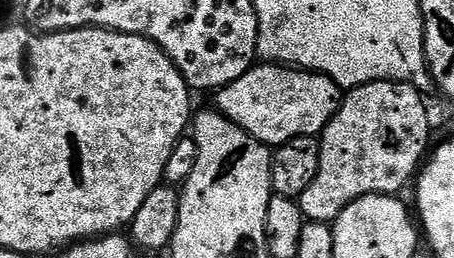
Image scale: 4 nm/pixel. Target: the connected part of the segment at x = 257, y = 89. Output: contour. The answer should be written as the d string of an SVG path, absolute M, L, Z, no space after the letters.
M255 64L251 66L249 72L240 76L240 80L217 91L216 98L218 98L217 109L221 110L225 118L244 128L244 132L252 135L257 142L277 148L293 138L321 135L324 127L330 122L331 114L338 109L340 87L335 82L331 82L327 74L315 74L309 70L277 64Z

